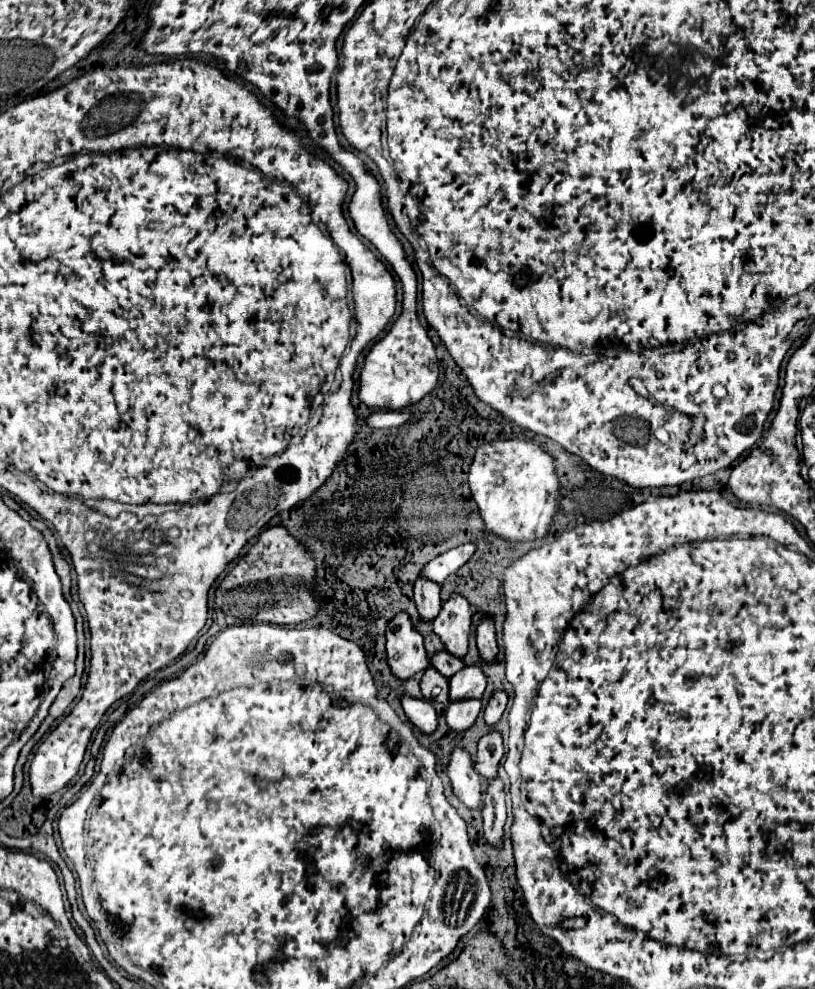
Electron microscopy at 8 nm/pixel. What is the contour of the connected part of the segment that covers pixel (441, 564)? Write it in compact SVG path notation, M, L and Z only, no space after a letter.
M464 543L460 547L454 547L442 555L438 555L436 559L432 559L426 569L422 571L422 577L428 577L430 581L436 581L438 585L446 581L448 575L456 573L474 553L476 545L474 543Z

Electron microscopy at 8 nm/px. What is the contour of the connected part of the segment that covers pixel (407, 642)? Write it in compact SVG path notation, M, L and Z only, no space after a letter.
M398 613L386 629L386 661L400 681L424 671L430 663L424 651L422 635L412 629L410 617Z

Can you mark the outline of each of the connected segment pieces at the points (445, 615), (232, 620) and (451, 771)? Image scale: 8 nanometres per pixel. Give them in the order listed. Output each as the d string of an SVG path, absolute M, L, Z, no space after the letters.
M452 595L444 605L440 615L432 621L434 633L444 643L448 653L462 659L468 653L468 637L472 629L472 609L462 595Z
M278 525L278 527L270 527L270 529L264 529L264 531L262 531L262 533L258 535L258 541L256 541L256 543L254 543L254 545L252 545L252 547L248 549L248 553L246 553L244 557L240 557L240 559L238 559L238 563L236 563L236 565L234 565L234 567L230 569L230 573L228 573L228 575L226 575L226 577L222 579L222 583L220 583L220 585L216 587L216 593L214 593L214 624L205 634L199 636L194 649L191 652L186 653L193 653L193 660L197 659L197 657L203 653L204 647L207 643L209 636L217 634L220 631L220 629L224 629L224 627L230 627L230 625L246 625L246 623L260 623L260 619L262 619L262 623L278 623L278 625L290 625L290 623L300 623L300 621L306 621L306 619L310 619L310 617L312 617L312 615L316 613L316 607L318 607L318 601L316 601L316 599L312 597L312 591L310 591L310 587L314 585L314 581L312 581L312 579L314 579L314 559L312 559L312 555L310 555L308 551L304 551L304 547L302 547L302 545L300 545L300 543L298 543L298 541L296 541L296 539L294 539L294 537L292 537L292 535L290 535L290 533L286 531L286 529L284 529L284 527L280 527L280 525Z
M454 749L452 759L448 763L448 777L452 781L454 795L472 811L480 807L482 791L480 791L480 777L472 765L470 755L464 749Z

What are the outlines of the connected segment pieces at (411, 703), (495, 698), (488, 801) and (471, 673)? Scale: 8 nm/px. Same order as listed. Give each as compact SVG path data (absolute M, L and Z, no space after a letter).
M402 697L402 707L412 725L416 725L424 735L432 735L438 727L438 717L436 709L424 701L424 699L412 699L412 697Z
M496 691L492 695L490 703L484 709L484 721L486 721L486 725L494 727L500 721L500 717L502 717L502 713L506 709L506 703L508 703L508 695L504 691Z
M500 777L490 781L490 787L484 795L484 809L482 809L484 837L496 849L502 849L504 823L506 823L506 803L504 803L504 789L502 787L504 785L502 785Z
M476 665L464 667L450 679L450 701L464 701L464 697L482 699L484 689L486 689L486 677L482 669Z

